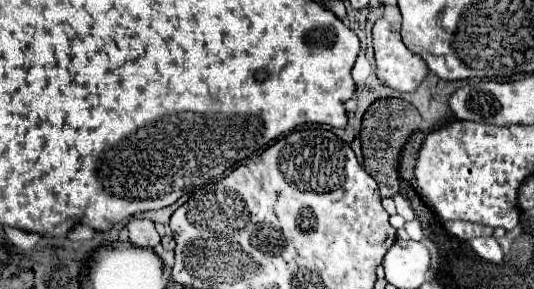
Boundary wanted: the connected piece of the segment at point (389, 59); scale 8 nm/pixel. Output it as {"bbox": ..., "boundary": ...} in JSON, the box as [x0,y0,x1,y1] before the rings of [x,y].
{"bbox":[373,18,429,92],"boundary":[[[385,18],[373,24],[373,48],[377,78],[393,90],[413,92],[429,72],[425,60],[403,44],[399,28]]]}

